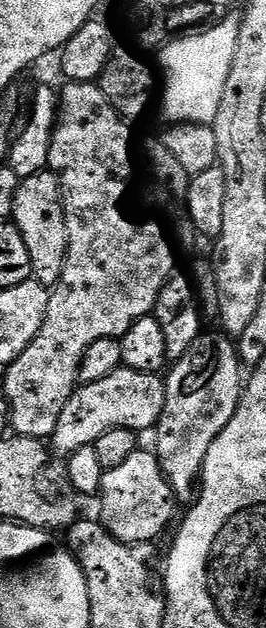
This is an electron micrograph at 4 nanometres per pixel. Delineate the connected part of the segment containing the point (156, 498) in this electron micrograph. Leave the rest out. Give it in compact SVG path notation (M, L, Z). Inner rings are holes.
M137 448L130 459L125 459L120 466L105 469L100 484L98 502L100 501L99 520L108 534L127 545L147 545L155 542L155 537L164 533L164 528L172 521L172 512L178 508L174 494L166 475L160 466L155 452Z

